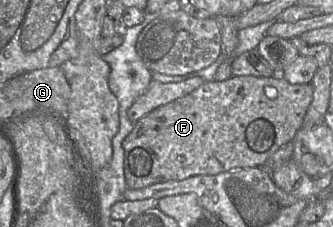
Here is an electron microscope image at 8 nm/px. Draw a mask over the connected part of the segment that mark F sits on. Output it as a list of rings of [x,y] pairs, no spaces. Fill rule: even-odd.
[[[280,74],[272,77],[232,76],[223,81],[205,81],[199,88],[191,93],[178,98],[166,105],[160,106],[136,123],[133,130],[123,141],[124,150],[124,176],[129,189],[143,189],[153,184],[170,181],[184,180],[196,175],[217,175],[237,169],[263,167],[266,161],[282,146],[293,141],[297,131],[302,127],[303,119],[313,100],[313,86],[309,84],[290,84]]]

